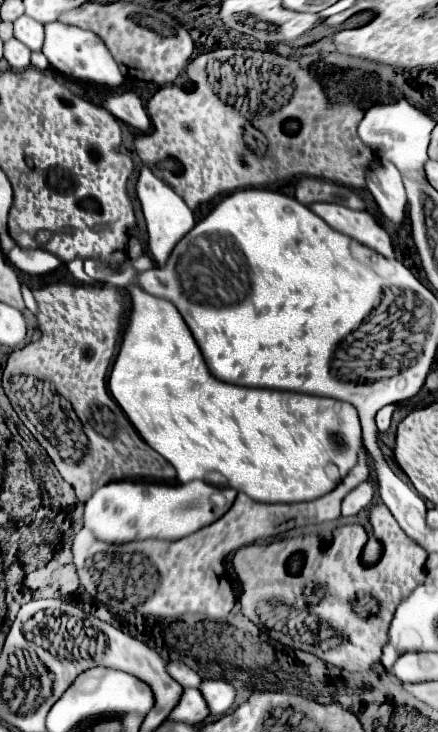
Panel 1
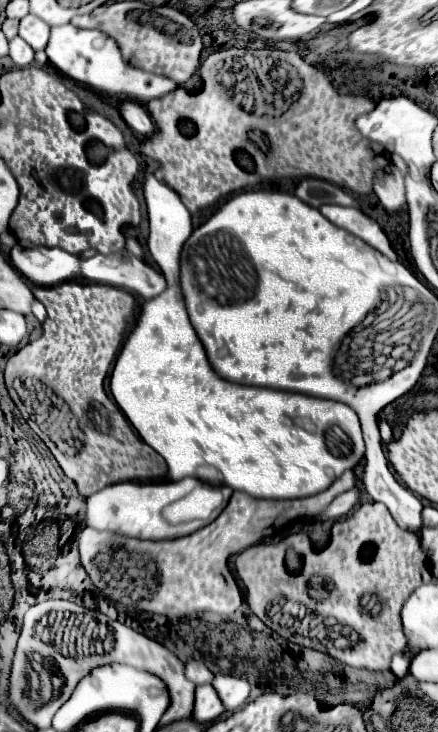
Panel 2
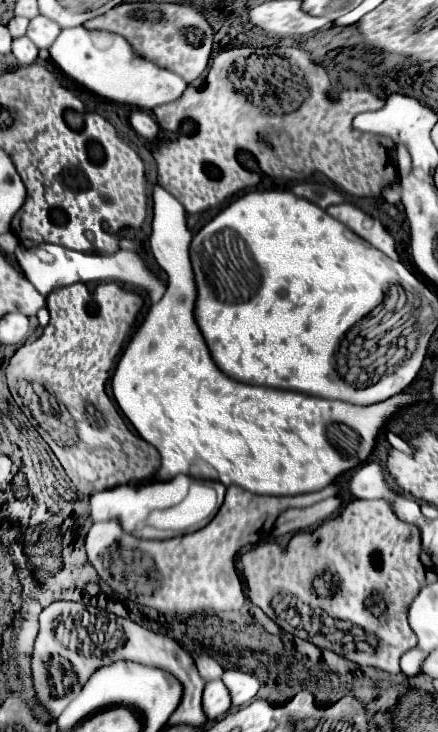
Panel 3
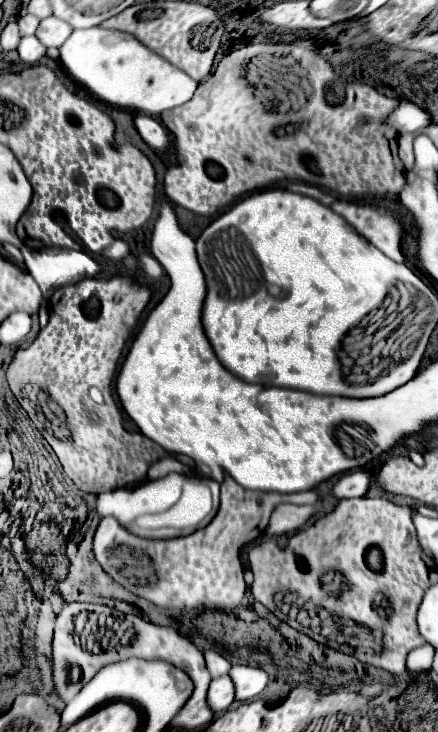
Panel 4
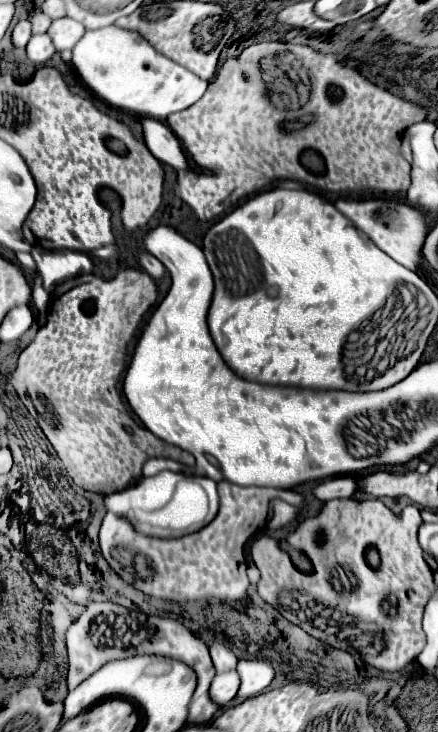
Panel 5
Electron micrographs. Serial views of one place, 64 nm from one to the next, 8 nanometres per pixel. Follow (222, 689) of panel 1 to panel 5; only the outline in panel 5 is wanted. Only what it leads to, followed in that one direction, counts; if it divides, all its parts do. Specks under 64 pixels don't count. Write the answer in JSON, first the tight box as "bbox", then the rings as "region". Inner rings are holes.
{"bbox":[238,660,274,700],"region":[[[240,660],[238,674],[240,674],[238,698],[246,700],[264,692],[270,686],[274,678],[274,668],[266,660]]]}

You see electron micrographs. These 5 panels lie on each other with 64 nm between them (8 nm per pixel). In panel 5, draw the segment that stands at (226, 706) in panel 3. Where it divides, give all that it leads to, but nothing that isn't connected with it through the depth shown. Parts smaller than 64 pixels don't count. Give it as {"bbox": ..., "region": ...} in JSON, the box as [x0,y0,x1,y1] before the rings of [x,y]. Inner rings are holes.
{"bbox":[210,670,240,706],"region":[[[236,670],[216,674],[216,678],[210,684],[212,700],[216,700],[216,704],[220,704],[220,706],[226,706],[236,696],[238,684],[240,684],[240,676]]]}

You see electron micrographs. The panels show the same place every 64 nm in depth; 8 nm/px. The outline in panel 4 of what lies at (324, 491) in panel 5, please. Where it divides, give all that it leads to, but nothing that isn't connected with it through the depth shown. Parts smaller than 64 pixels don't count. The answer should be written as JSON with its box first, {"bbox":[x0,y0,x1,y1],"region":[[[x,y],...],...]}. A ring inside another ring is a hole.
{"bbox":[330,470,372,498],"region":[[[356,470],[354,474],[346,473],[330,488],[330,494],[336,498],[360,498],[368,492],[372,474],[368,470]]]}

